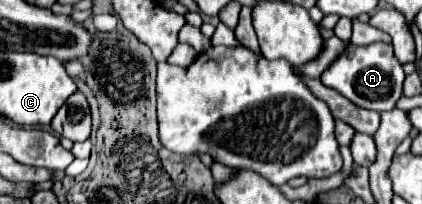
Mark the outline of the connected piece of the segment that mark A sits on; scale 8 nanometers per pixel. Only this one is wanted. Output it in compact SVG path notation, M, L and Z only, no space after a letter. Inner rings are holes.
M383 41L361 45L361 47L349 43L345 51L337 57L337 61L331 63L329 69L325 69L321 75L321 83L339 91L357 107L373 109L379 113L395 107L397 99L403 95L403 79L405 79L405 73L403 73L401 63L397 63L393 45L383 43Z

